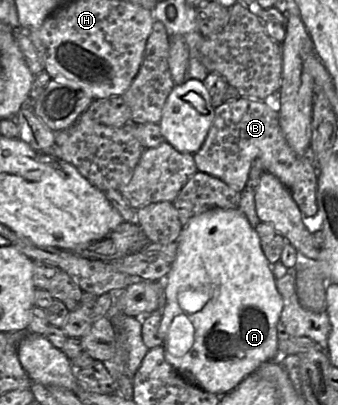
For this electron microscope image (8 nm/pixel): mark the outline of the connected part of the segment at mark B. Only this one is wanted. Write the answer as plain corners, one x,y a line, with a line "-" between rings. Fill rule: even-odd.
246,97
215,107
208,135
194,154
198,171
219,178
241,193
256,159
261,161
264,171
275,175
290,191
303,217
312,218
317,214
317,169
310,157
298,155
287,143
280,127
278,107
270,100

